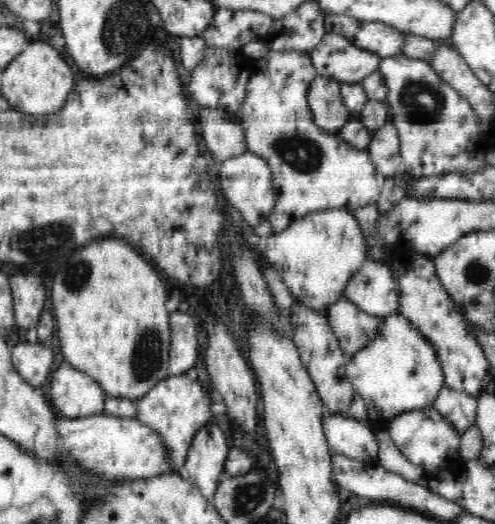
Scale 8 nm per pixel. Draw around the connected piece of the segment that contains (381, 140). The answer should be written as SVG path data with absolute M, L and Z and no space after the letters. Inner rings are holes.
M389 120L379 130L372 134L367 152L372 157L372 163L379 175L389 177L406 170L403 158L400 155L399 137L397 128Z

